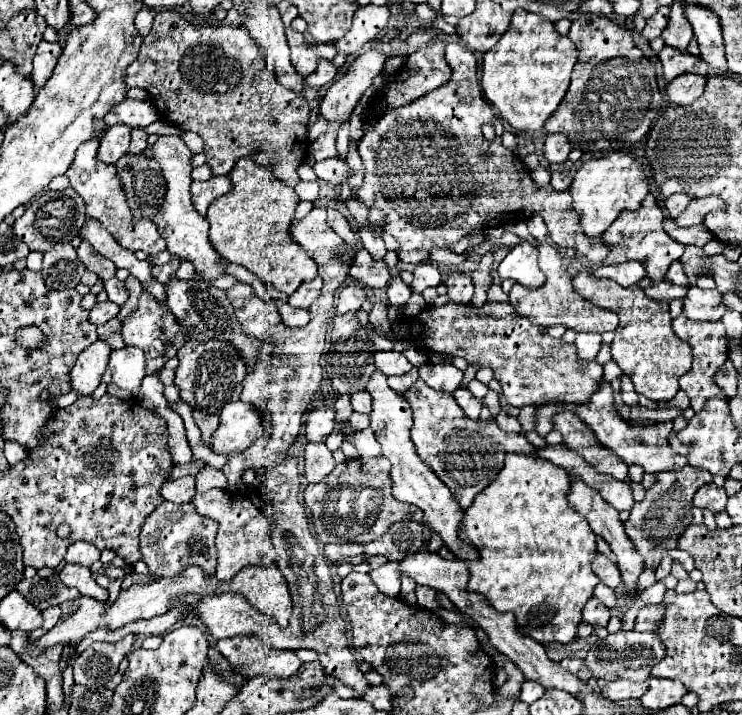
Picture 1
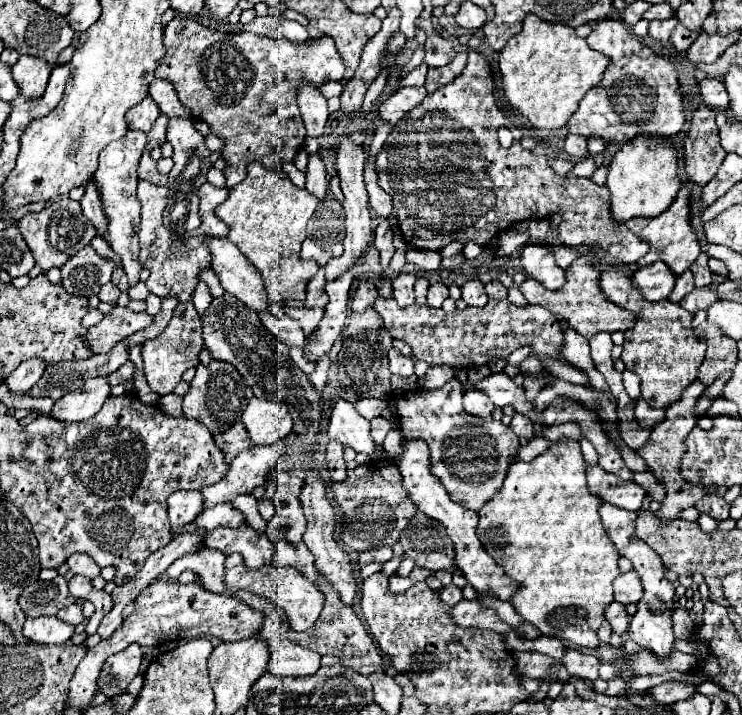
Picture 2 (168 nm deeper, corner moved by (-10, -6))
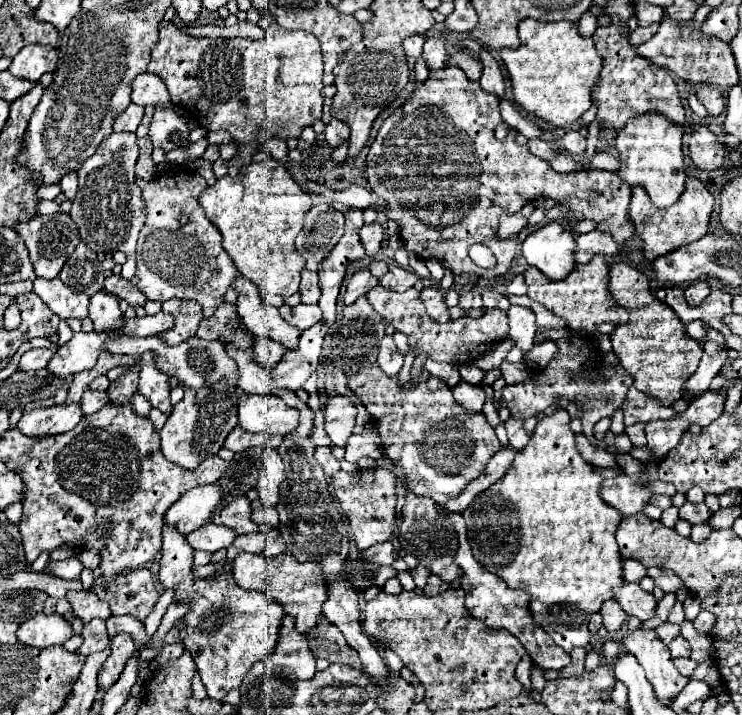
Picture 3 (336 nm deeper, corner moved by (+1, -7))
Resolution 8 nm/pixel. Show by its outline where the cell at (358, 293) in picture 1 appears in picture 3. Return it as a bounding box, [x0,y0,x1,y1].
[344,268,378,306]

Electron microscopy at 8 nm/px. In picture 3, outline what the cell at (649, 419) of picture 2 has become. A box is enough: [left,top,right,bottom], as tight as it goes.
[626,422,646,446]

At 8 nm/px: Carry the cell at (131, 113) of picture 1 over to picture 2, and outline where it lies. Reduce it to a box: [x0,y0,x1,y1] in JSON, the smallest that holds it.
[127,97,159,133]

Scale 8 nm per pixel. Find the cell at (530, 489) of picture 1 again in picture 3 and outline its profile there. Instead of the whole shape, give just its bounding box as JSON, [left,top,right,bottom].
[462,410,624,654]

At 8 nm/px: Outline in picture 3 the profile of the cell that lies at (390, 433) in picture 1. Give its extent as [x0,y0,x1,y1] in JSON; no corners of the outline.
[440,508,572,670]

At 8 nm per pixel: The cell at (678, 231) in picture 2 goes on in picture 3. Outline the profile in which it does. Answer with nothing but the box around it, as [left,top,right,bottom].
[628,176,714,262]

